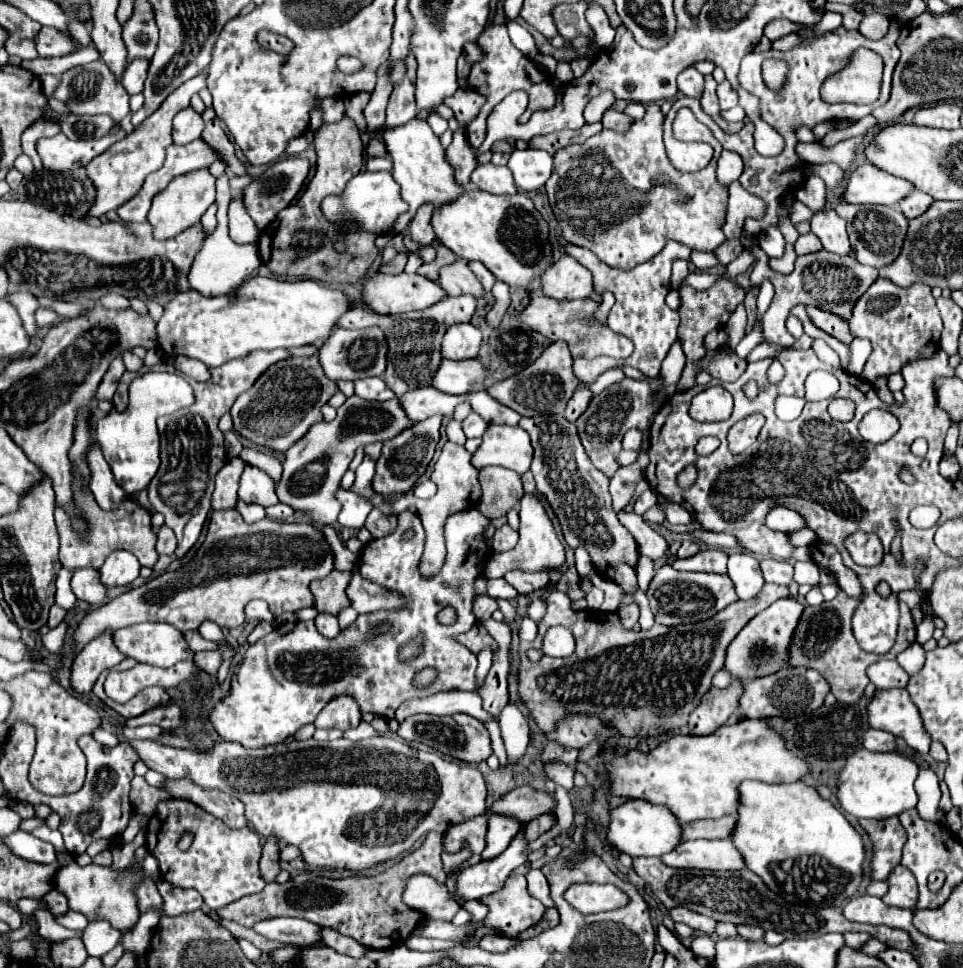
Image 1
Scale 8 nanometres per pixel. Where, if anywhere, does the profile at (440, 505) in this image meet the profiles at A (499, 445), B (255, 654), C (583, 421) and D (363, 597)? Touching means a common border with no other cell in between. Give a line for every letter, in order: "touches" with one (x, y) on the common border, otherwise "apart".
A: touches (472, 464)
B: touches (443, 536)
C: apart
D: apart

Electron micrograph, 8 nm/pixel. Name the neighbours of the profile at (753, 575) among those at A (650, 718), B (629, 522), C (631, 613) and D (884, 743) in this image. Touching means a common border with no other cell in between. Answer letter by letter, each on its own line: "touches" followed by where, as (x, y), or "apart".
A: touches (759, 591)
B: apart
C: apart
D: apart

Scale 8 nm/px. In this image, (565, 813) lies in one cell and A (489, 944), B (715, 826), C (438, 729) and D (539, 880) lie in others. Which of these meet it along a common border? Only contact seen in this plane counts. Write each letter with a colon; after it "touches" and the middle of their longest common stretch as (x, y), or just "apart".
A: apart
B: apart
C: apart
D: apart

